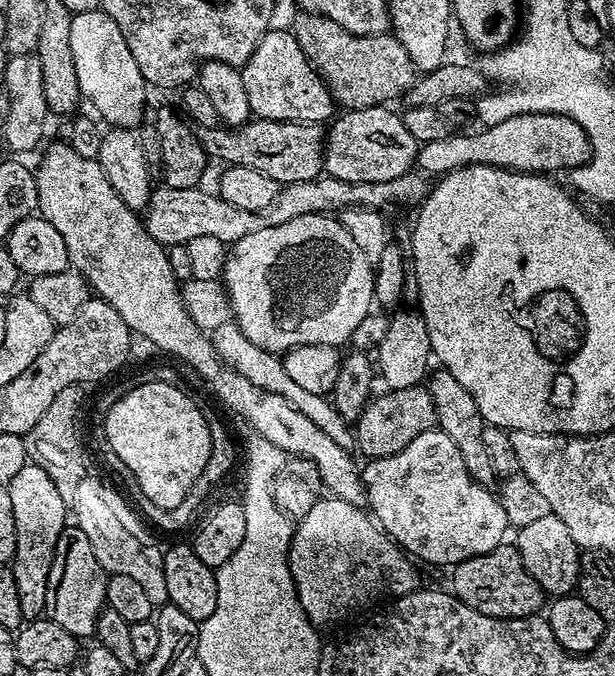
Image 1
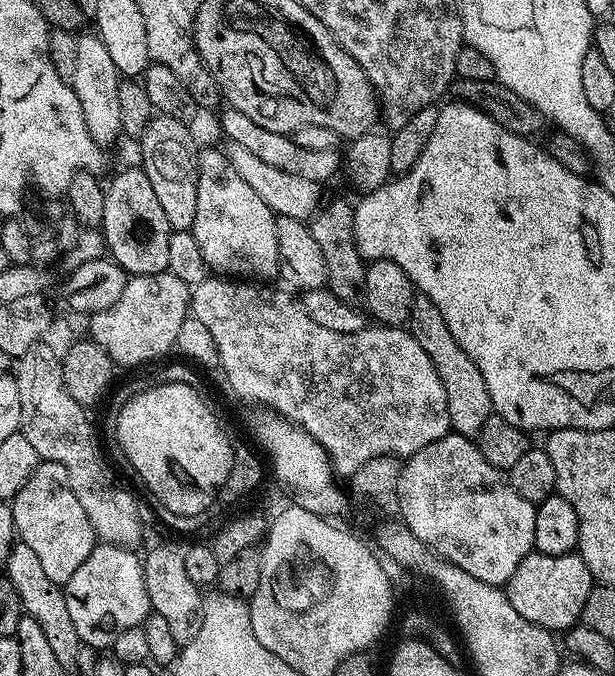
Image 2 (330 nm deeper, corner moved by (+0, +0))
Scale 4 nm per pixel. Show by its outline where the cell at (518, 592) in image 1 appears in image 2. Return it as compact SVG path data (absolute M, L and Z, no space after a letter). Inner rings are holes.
M531 551L514 574L510 574L506 585L508 601L526 622L534 622L547 628L553 634L560 634L563 628L579 621L584 615L586 598L590 598L594 581L586 562L578 554L551 556L538 551Z

